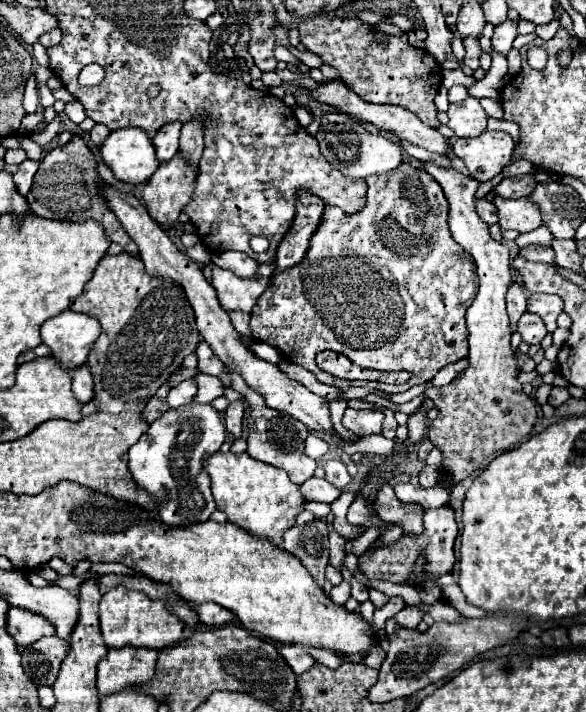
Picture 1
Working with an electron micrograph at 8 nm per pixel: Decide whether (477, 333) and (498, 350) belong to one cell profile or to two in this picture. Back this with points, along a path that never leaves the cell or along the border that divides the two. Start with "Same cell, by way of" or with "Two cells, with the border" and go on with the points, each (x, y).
Same cell, by way of (491, 338)

